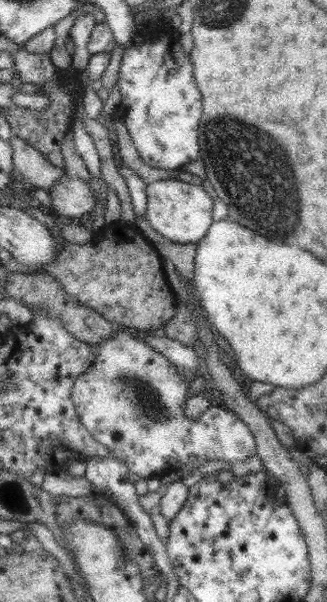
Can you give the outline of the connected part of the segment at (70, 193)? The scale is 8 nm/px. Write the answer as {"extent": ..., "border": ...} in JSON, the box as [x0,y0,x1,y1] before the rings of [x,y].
{"extent":[50,172,96,218],"border":[[[67,172],[50,189],[52,212],[59,218],[79,218],[90,214],[96,206],[93,189],[89,183]]]}

